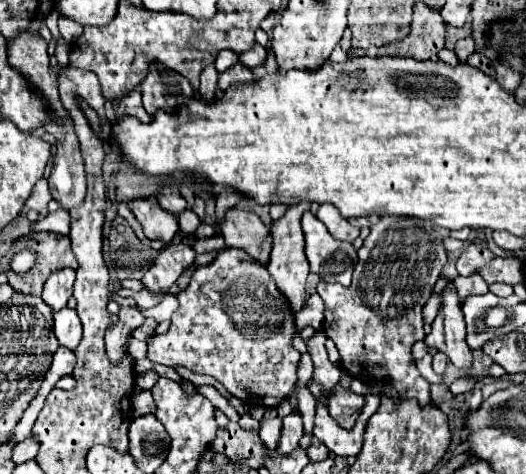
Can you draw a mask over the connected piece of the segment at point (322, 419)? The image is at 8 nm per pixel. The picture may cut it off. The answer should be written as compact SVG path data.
M366 396L366 404L364 404L362 414L358 416L354 428L346 430L342 426L336 426L336 420L328 414L328 406L318 398L316 416L314 416L314 436L318 440L322 440L328 446L328 450L338 456L356 456L362 448L366 422L378 410L378 406L380 406L378 396Z

